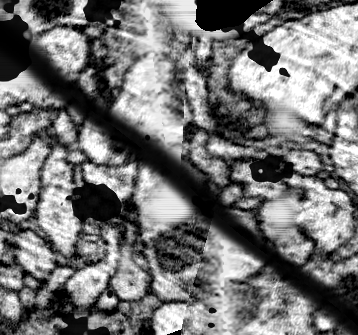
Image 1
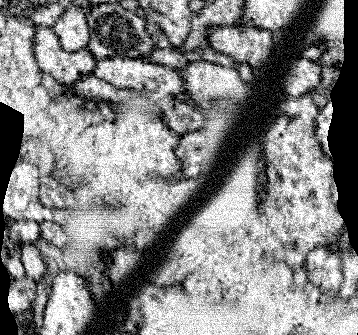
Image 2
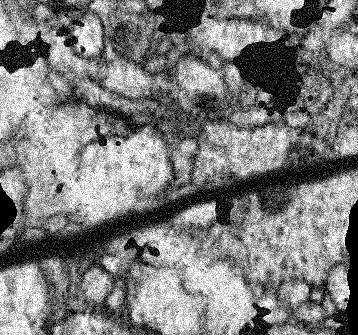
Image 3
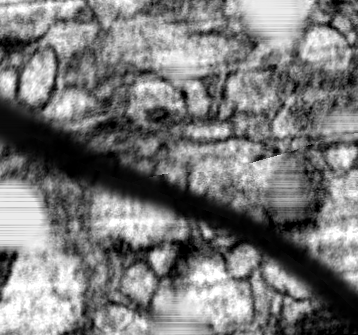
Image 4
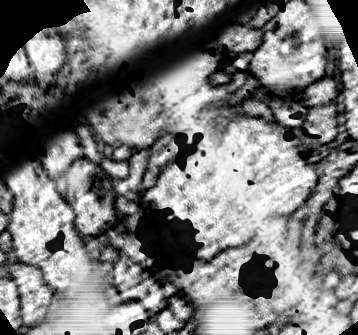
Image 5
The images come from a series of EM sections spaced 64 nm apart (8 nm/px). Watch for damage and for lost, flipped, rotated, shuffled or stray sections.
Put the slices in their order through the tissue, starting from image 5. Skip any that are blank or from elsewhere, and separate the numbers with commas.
5, 4, 3, 2, 1

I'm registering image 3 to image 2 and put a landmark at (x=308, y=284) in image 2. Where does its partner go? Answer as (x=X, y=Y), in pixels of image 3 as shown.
(x=325, y=302)

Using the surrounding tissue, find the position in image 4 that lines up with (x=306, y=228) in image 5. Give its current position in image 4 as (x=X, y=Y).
(x=61, y=202)

